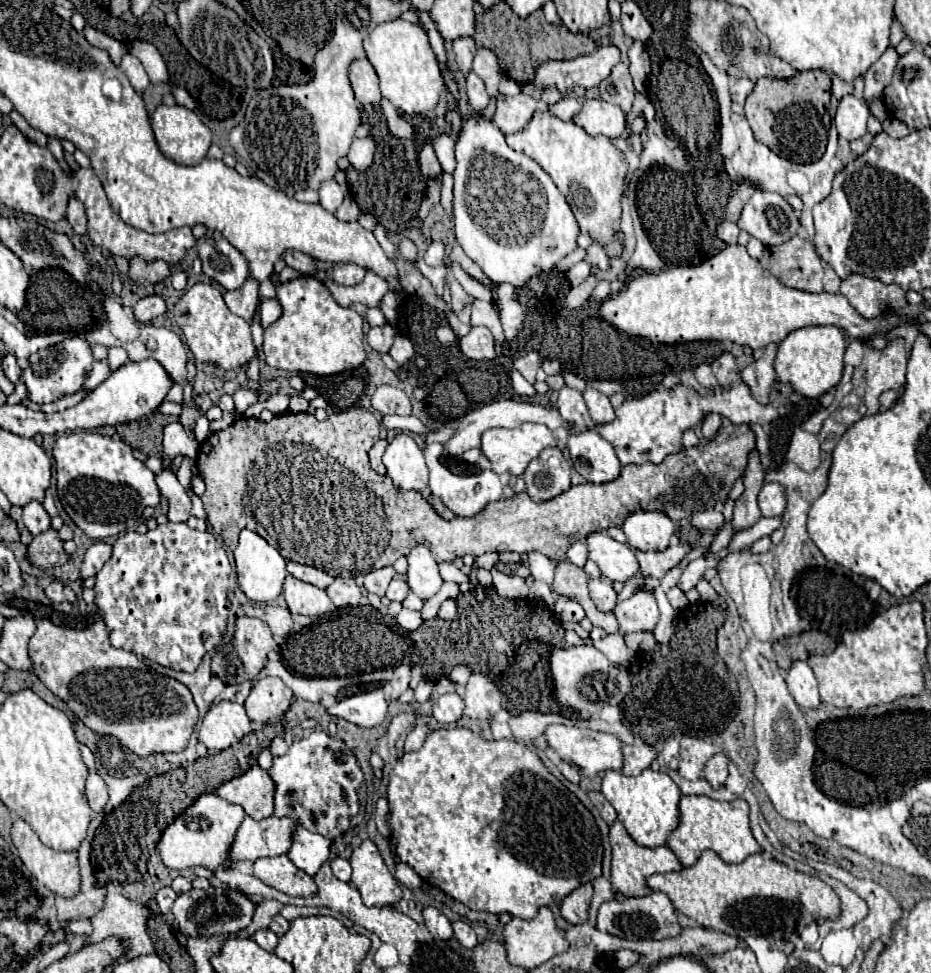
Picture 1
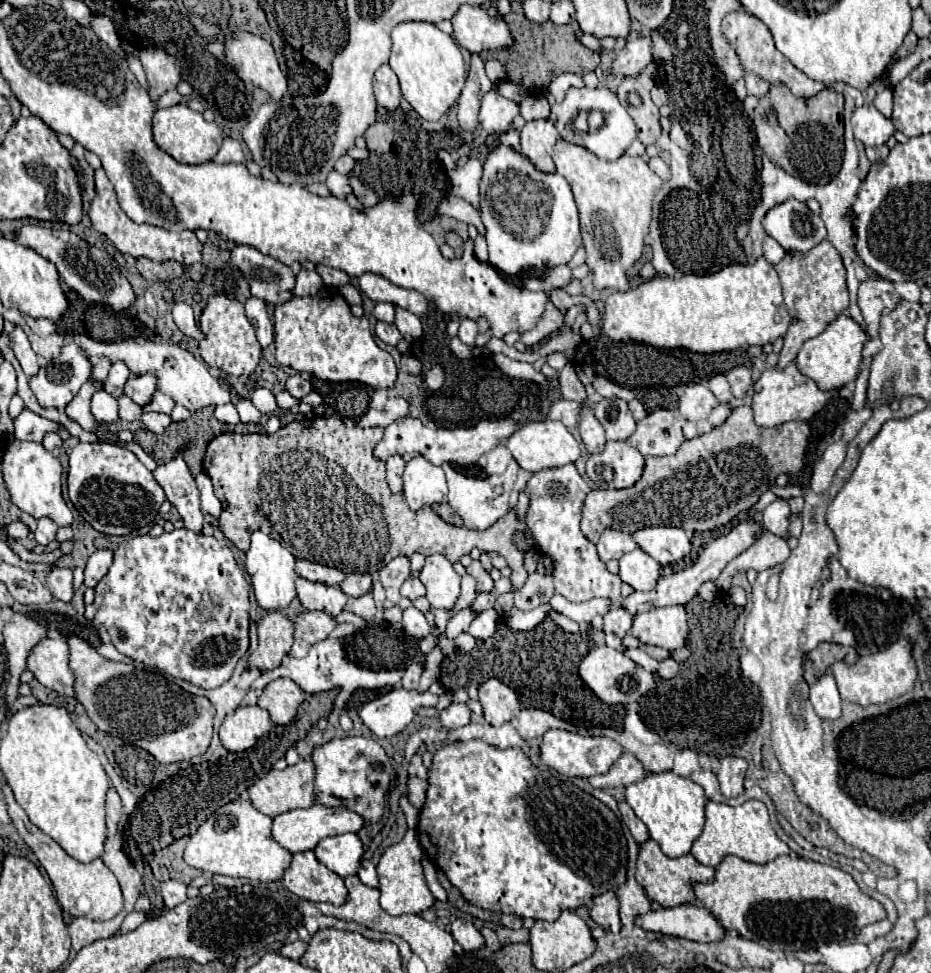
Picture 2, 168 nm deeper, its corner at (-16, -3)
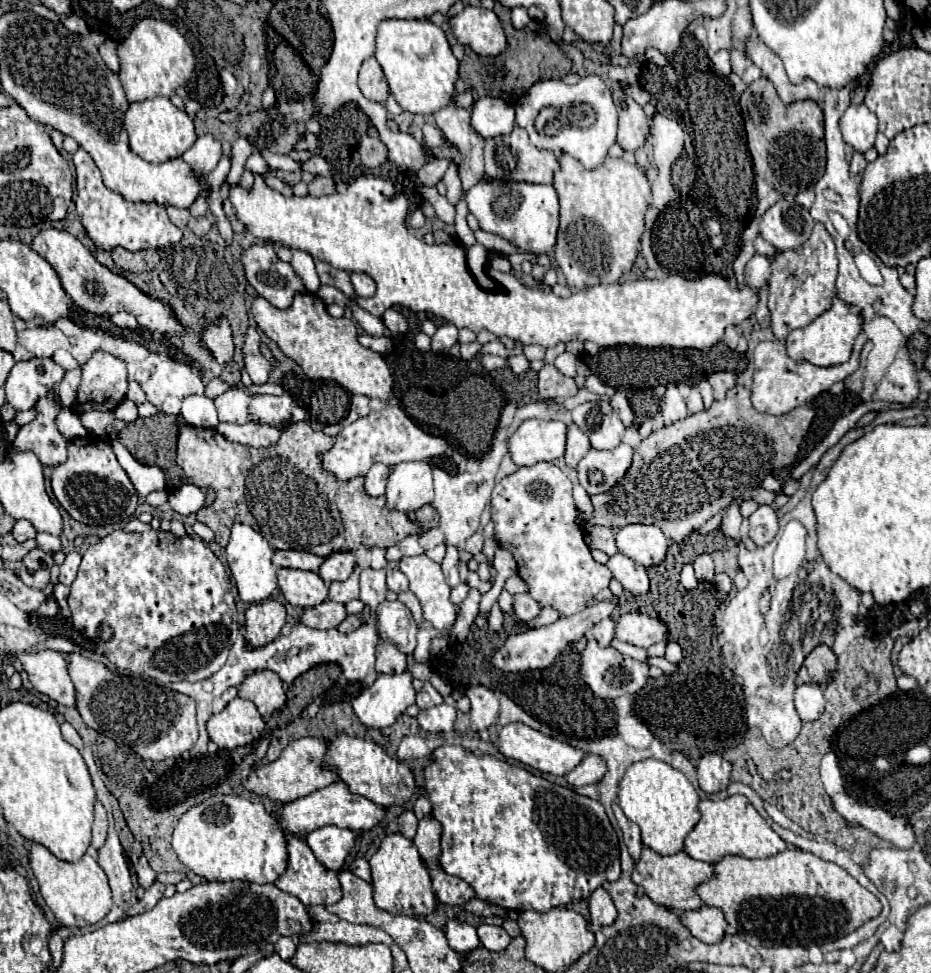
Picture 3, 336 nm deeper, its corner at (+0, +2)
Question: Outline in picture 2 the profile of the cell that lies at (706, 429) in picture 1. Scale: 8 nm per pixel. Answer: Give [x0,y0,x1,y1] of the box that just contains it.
[708,405,730,425]

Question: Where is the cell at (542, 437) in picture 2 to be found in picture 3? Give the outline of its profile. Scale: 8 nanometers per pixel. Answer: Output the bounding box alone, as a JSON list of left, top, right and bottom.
[508,420,566,466]

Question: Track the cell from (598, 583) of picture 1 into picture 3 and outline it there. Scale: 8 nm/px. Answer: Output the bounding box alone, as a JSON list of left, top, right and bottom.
[592,618,614,646]

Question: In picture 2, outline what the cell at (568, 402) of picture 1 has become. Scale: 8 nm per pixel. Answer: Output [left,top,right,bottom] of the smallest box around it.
[580,409,606,453]

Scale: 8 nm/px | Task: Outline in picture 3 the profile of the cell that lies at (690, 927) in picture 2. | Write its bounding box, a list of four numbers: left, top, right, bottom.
[678,906,726,944]

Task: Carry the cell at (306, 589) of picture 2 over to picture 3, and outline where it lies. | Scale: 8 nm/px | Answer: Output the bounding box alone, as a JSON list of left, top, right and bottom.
[278,568,328,608]

